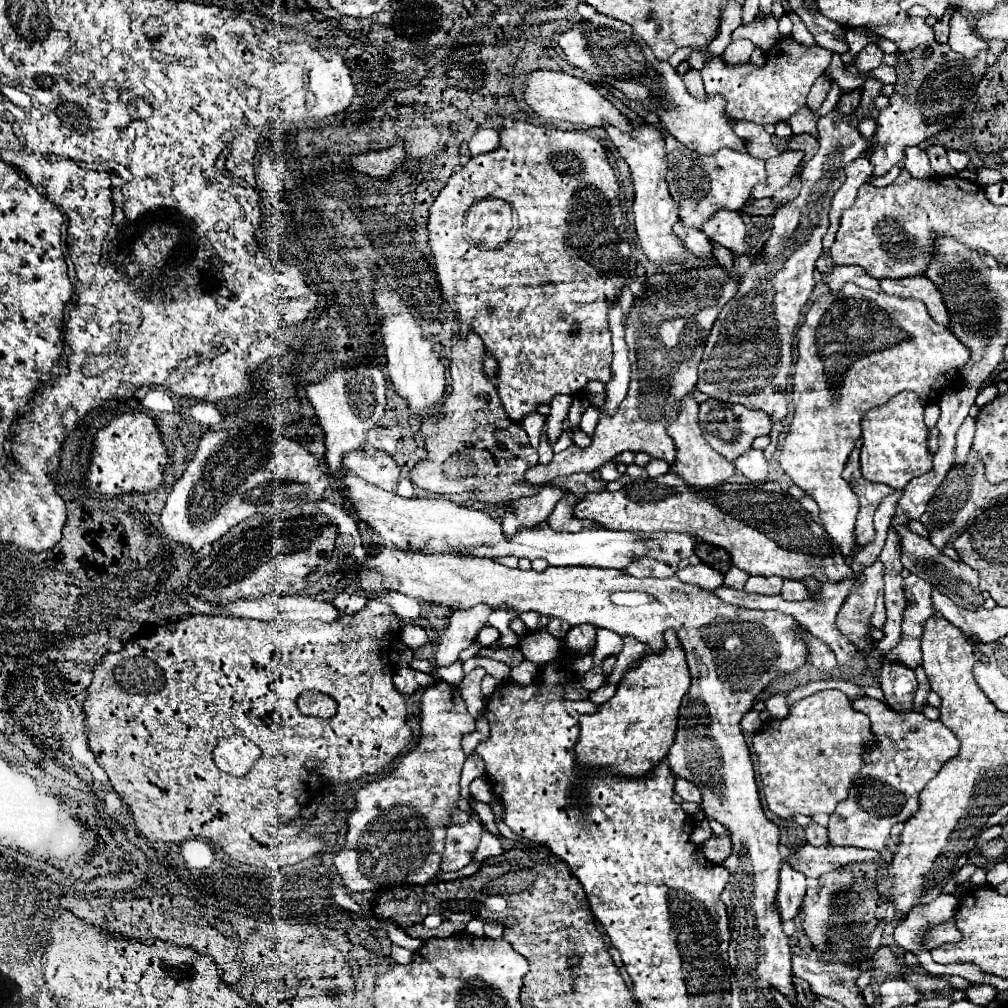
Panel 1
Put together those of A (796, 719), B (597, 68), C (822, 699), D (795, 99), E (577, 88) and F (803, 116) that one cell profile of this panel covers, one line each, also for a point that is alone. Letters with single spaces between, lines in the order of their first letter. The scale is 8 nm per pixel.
A C
B
D
E
F

